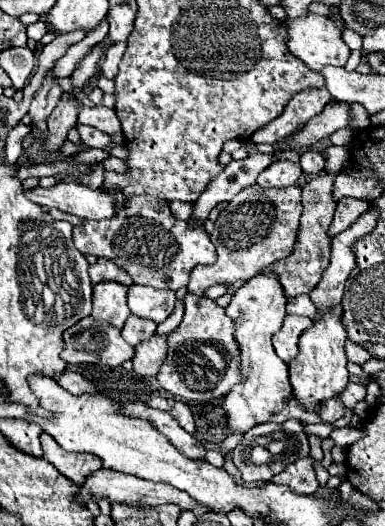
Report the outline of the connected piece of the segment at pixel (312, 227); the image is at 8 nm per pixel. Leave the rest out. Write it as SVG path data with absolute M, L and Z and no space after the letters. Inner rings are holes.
M322 171L318 173L318 177L314 177L312 181L308 181L302 187L302 205L304 205L304 213L300 219L300 229L296 233L296 243L294 243L294 251L272 263L270 267L266 267L266 271L272 271L278 275L286 297L294 297L294 295L302 295L302 293L310 293L316 283L320 281L324 269L328 267L328 253L330 253L330 235L328 235L328 227L332 223L332 215L336 209L336 201L332 197L334 191L334 173Z

